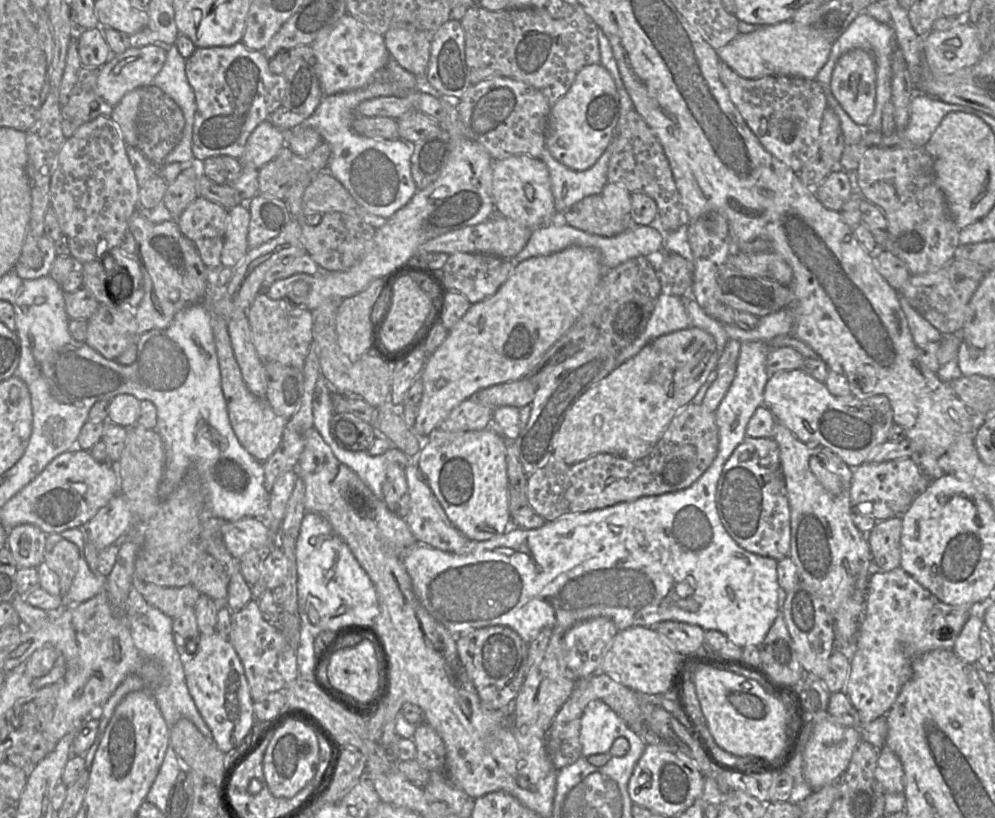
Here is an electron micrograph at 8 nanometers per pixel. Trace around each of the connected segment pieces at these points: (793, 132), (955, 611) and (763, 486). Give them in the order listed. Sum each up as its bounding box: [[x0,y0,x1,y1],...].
[[719,60,827,174],[844,567,973,724],[716,436,790,561]]

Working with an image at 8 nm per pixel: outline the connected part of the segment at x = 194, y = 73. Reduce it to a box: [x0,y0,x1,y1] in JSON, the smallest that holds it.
[185,41,286,162]

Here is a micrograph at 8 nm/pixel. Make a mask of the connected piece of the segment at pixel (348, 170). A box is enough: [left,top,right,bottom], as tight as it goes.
[299,58,418,220]

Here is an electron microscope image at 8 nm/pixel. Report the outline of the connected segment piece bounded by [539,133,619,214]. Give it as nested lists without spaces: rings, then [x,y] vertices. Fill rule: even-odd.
[[[619,133],[612,139],[597,162],[583,171],[572,170],[552,157],[545,147],[540,159],[546,164],[551,180],[551,191],[557,213],[565,214],[575,203],[583,198],[600,194],[608,183],[608,164]]]

